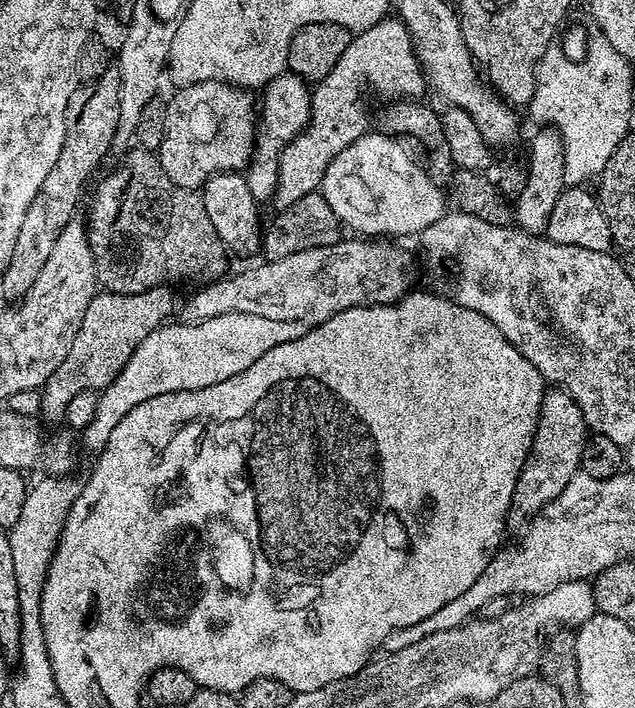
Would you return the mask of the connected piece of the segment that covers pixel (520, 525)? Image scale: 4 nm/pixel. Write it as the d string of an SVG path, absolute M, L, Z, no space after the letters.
M558 387L545 391L532 448L518 474L512 504L508 508L507 523L511 527L513 524L517 530L523 529L550 502L554 502L554 498L558 498L562 490L566 490L570 478L574 478L574 474L581 471L582 450L589 435L590 429L584 421L584 411L577 406L571 394Z

